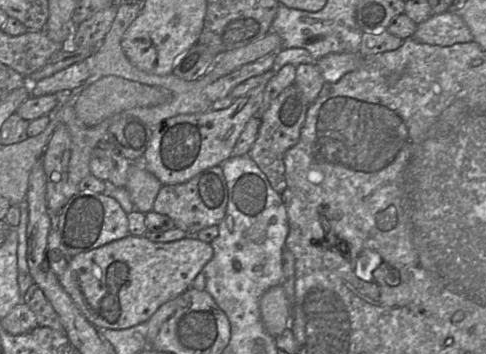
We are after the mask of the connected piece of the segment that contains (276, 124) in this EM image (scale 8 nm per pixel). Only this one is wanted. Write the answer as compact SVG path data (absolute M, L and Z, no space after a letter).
M295 84L284 89L262 114L257 138L247 154L279 194L282 194L287 186L284 155L299 142L308 107L309 104Z

